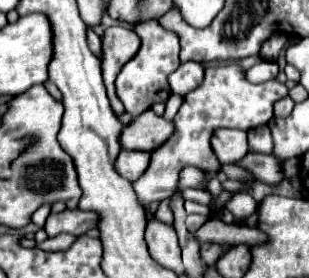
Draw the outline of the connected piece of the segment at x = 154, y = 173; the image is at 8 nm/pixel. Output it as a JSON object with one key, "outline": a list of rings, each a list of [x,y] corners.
{"outline":[[[228,63],[222,67],[206,67],[204,69],[204,81],[192,89],[184,97],[184,103],[180,111],[174,117],[176,131],[174,135],[156,149],[152,151],[150,167],[146,173],[134,181],[134,189],[138,195],[140,203],[150,203],[154,199],[162,201],[166,197],[172,197],[178,189],[180,181],[180,169],[192,165],[198,167],[206,173],[206,177],[214,177],[220,171],[220,161],[216,159],[210,139],[216,129],[228,129],[236,127],[242,131],[256,129],[258,125],[266,125],[272,119],[272,105],[288,95],[288,87],[280,81],[268,81],[268,83],[250,83],[244,77],[244,69],[236,63]]]}

